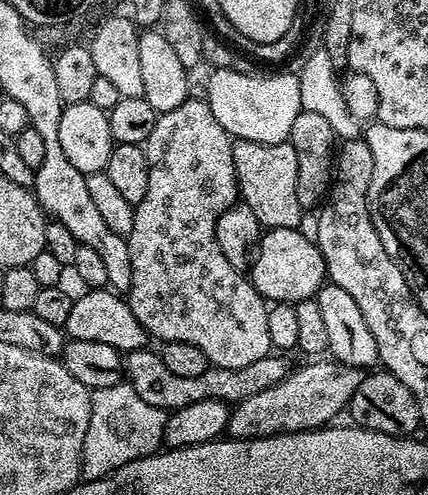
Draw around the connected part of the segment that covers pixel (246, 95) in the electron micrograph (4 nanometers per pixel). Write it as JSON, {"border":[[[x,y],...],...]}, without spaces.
{"border":[[[218,67],[208,79],[206,101],[218,125],[226,129],[233,140],[245,139],[259,143],[282,143],[289,138],[291,125],[302,110],[300,77],[292,75],[263,75],[234,73],[228,67]]]}

